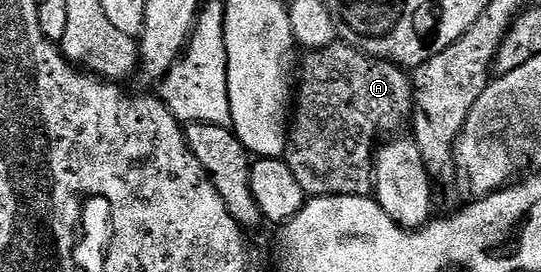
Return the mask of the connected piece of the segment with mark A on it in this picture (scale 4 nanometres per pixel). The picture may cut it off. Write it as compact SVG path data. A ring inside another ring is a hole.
M334 40L322 50L310 50L299 66L299 89L289 123L289 143L283 155L286 164L295 172L295 180L303 184L306 195L314 198L327 196L359 196L373 194L373 138L384 139L398 133L401 125L413 117L413 79L402 67L383 58L373 58Z

